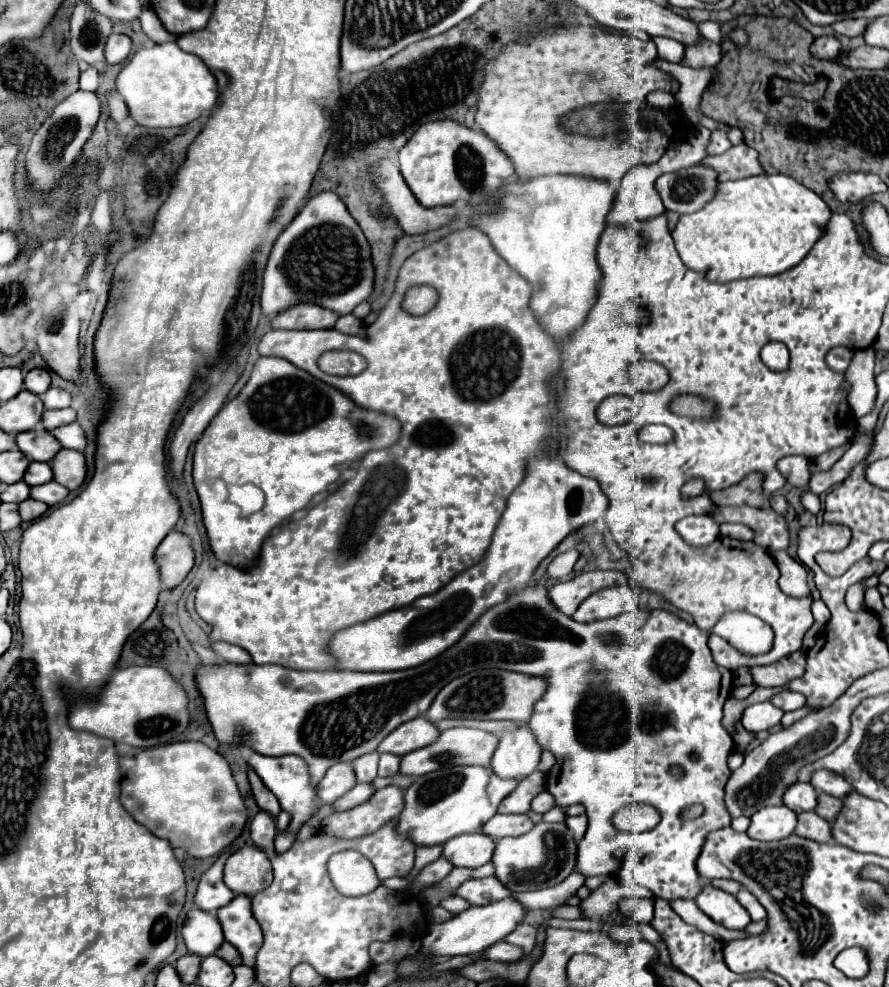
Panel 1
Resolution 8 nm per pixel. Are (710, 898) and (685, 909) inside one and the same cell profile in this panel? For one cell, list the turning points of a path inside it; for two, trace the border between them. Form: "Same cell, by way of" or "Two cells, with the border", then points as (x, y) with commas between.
Two cells, with the border (693, 900), (693, 903), (696, 903), (696, 906), (713, 923), (721, 924), (721, 927), (732, 930), (746, 929)

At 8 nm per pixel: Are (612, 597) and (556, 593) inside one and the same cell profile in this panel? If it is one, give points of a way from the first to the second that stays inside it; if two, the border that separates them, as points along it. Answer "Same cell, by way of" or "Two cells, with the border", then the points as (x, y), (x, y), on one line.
Two cells, with the border (572, 617), (578, 606), (588, 596), (595, 594), (598, 590), (628, 585)

